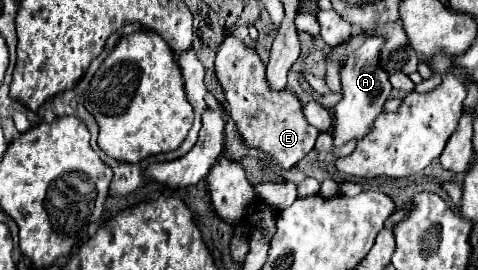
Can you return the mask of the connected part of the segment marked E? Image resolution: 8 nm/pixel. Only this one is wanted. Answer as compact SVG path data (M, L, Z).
M227 34L215 58L215 72L225 90L229 116L235 120L247 146L271 154L271 158L277 160L285 170L295 166L313 150L319 132L307 122L299 96L279 94L267 84L265 64L259 60L253 48L247 48L233 34Z

